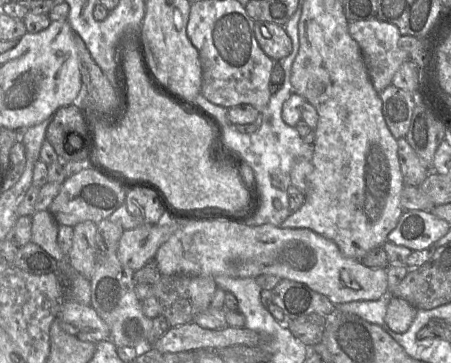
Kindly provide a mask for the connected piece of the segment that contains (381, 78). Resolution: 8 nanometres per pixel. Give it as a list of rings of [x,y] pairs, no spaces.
[[[377,18],[350,21],[348,30],[362,51],[370,80],[378,93],[392,84],[394,74],[404,63],[415,62],[419,67],[421,64],[424,64],[428,38],[420,39],[411,35],[403,35],[394,24]]]

